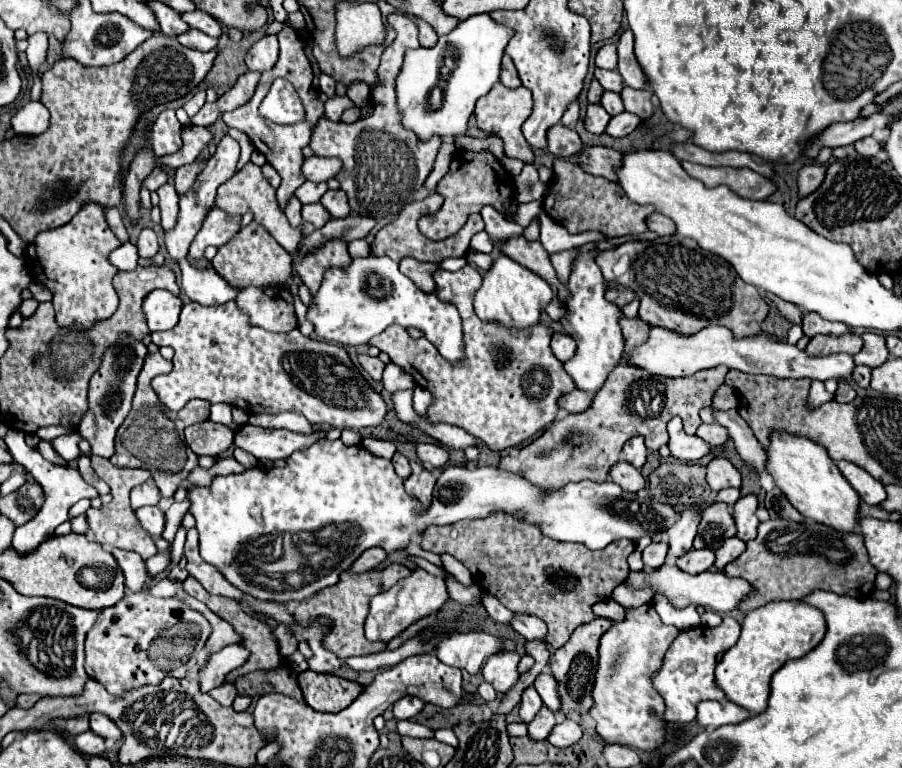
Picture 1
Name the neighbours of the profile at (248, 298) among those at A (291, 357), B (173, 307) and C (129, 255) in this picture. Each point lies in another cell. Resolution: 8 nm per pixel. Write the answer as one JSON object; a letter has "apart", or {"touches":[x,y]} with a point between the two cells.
{"A":{"touches":[257,326]},"B":"apart","C":"apart"}

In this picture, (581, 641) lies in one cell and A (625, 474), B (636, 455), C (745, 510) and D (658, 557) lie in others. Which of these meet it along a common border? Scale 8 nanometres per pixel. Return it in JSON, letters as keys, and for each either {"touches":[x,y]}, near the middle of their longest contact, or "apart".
{"A":"apart","B":"apart","C":"apart","D":"apart"}

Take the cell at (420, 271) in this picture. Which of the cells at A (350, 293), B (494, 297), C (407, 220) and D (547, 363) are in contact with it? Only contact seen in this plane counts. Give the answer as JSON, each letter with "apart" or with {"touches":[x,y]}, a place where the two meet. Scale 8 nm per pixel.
{"A":{"touches":[408,276]},"B":"apart","C":{"touches":[418,259]},"D":{"touches":[433,277]}}

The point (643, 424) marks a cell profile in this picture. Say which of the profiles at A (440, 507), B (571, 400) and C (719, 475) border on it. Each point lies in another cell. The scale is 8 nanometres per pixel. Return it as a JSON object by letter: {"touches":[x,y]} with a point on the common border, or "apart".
{"A":{"touches":[544,490]},"B":{"touches":[584,409]},"C":"apart"}

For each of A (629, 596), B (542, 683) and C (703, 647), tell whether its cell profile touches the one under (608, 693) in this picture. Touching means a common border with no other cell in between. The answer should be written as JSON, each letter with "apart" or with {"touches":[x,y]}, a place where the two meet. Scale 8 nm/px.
{"A":{"touches":[637,606]},"B":"apart","C":{"touches":[661,697]}}

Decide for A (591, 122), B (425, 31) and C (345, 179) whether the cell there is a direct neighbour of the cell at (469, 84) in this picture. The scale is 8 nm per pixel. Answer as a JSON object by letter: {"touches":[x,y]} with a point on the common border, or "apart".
{"A":"apart","B":{"touches":[431,46]},"C":{"touches":[397,108]}}

